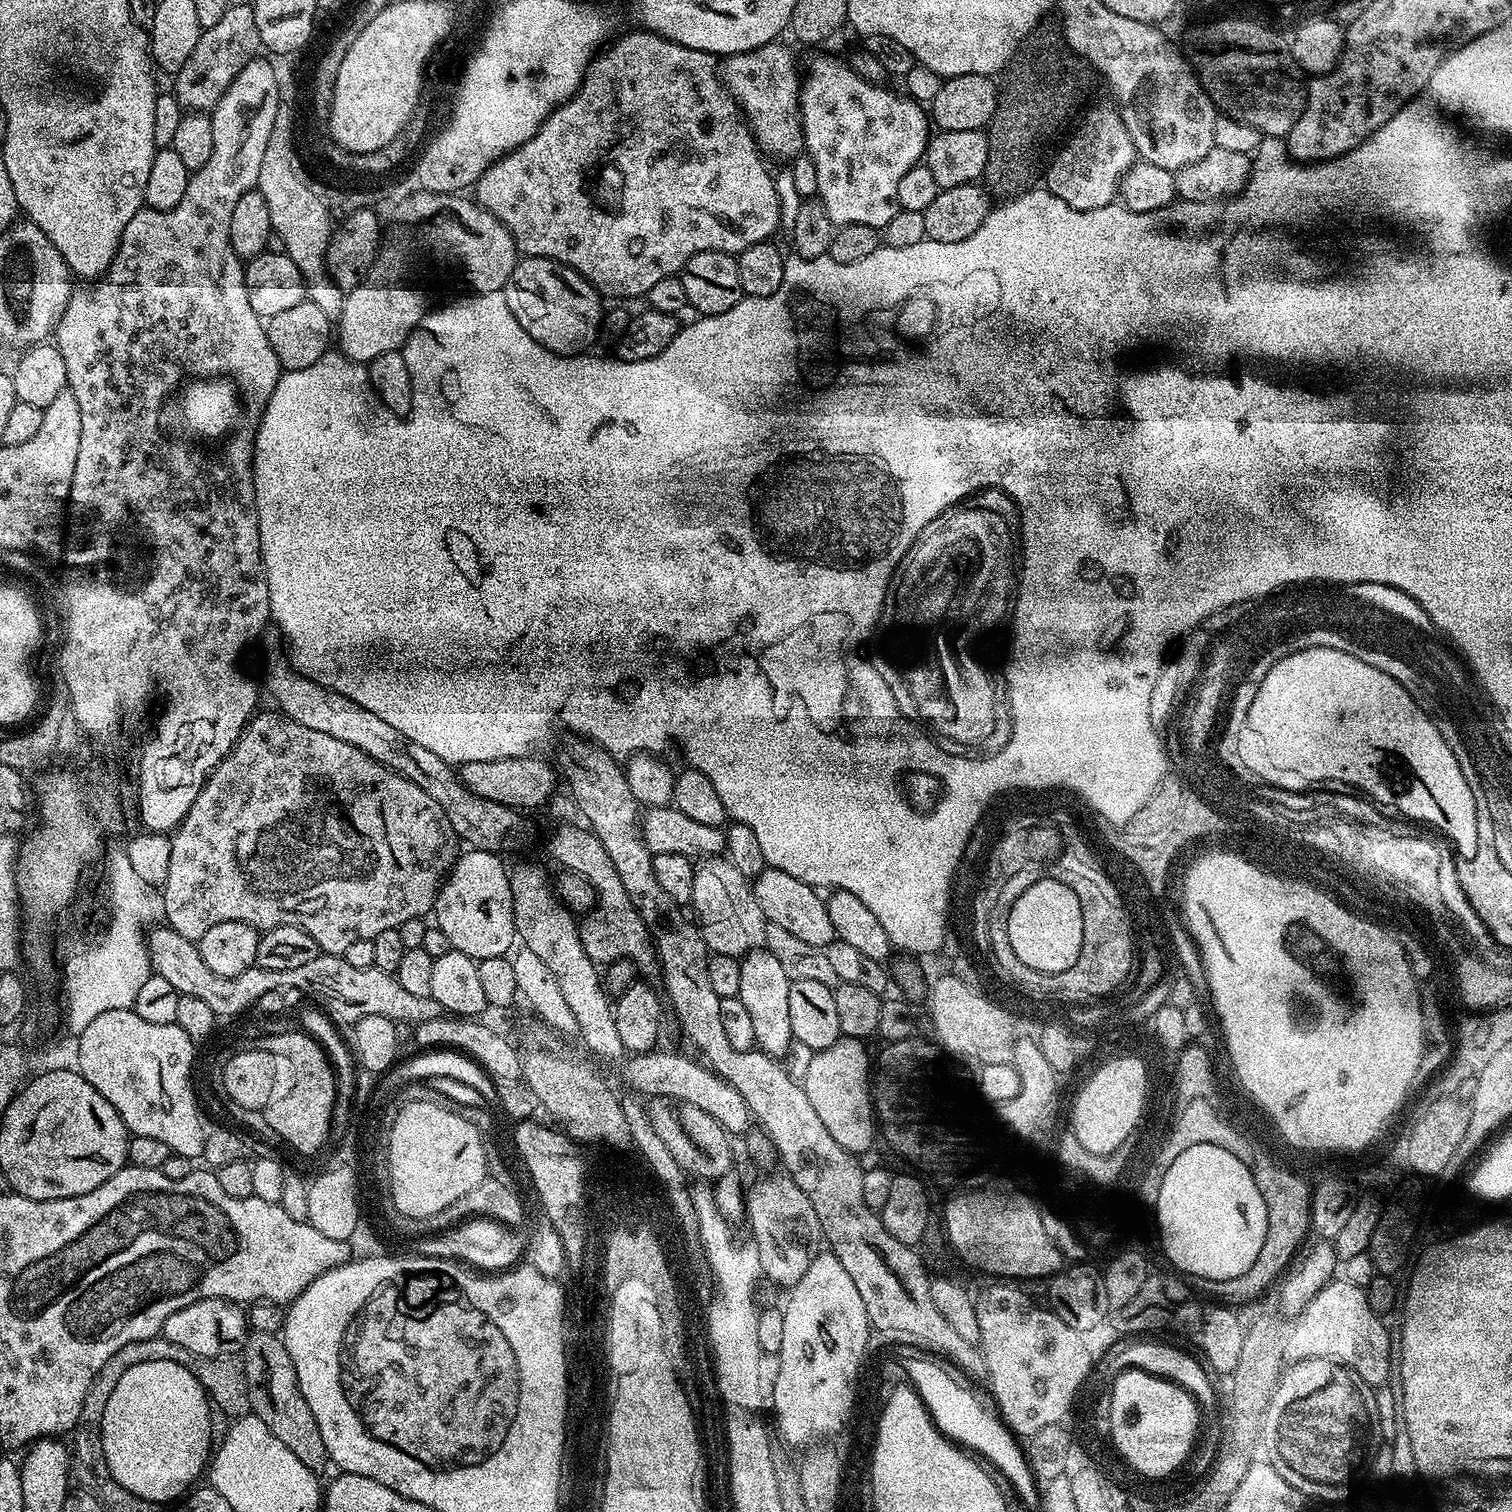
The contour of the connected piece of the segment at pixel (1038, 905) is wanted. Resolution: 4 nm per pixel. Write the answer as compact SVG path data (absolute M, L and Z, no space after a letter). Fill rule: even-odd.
M1060 881L1034 882L1009 910L1008 934L1013 953L1040 972L1062 972L1074 966L1082 946L1082 909L1070 886Z

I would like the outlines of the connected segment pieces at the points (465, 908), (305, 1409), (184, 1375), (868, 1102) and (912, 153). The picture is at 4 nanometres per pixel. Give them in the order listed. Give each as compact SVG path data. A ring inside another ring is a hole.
M468 850L465 853L465 856L463 853L453 864L452 871L448 873L442 885L440 895L436 897L435 927L440 928L442 934L446 934L446 938L450 938L455 951L466 954L471 960L508 956L513 951L512 943L515 945L518 940L512 909L512 881L509 869L504 869L501 857L495 852Z
M251 1331L246 1342L240 1351L240 1361L243 1366L243 1372L246 1374L248 1393L251 1400L251 1413L260 1421L265 1422L267 1428L272 1434L304 1466L315 1473L321 1473L324 1464L328 1460L328 1451L326 1442L322 1442L322 1434L315 1421L314 1412L306 1403L305 1395L302 1394L301 1386L298 1385L298 1374L294 1367L293 1359L290 1358L289 1351L286 1350L283 1339L278 1334L266 1333L262 1331ZM256 1374L266 1374L266 1382L256 1378Z
M170 1361L141 1362L136 1366L131 1366L130 1369L122 1374L122 1378L118 1379L118 1384L111 1391L110 1398L107 1399L105 1414L102 1417L102 1447L105 1450L106 1463L110 1468L110 1474L113 1475L114 1481L118 1482L118 1485L125 1487L130 1493L137 1495L138 1498L148 1500L153 1506L168 1504L171 1500L176 1499L179 1501L197 1483L195 1480L199 1476L201 1479L205 1475L210 1463L210 1453L214 1448L214 1439L212 1440L212 1416L214 1417L214 1412L210 1407L207 1394L204 1393L204 1387L198 1382L198 1378L194 1378L194 1374L190 1374L190 1370L186 1370L186 1366Z
M841 1036L834 1046L826 1046L820 1052L809 1055L804 1068L802 1083L806 1098L822 1118L826 1130L848 1152L859 1153L877 1143L878 1120L874 1115L874 1096L868 1093L868 1052L864 1040Z
M816 56L808 64L808 76L803 77L800 86L800 121L804 127L804 146L806 155L814 162L814 170L818 170L818 190L816 196L822 202L822 206L826 206L826 214L830 214L830 218L837 226L849 224L863 224L872 226L879 230L884 229L890 222L890 218L894 218L897 212L901 211L898 202L898 182L902 182L906 172L913 166L921 163L924 159L924 151L928 149L928 141L930 139L930 131L928 132L928 124L930 128L930 116L926 111L925 105L921 101L912 99L911 96L903 91L890 88L884 84L871 84L864 78L860 77L851 69L850 65L843 59L835 60L832 56Z

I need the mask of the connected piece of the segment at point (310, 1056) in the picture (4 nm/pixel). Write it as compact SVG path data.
M277 1030L269 1036L260 1038L258 1046L262 1050L266 1050L274 1058L274 1087L270 1093L270 1102L266 1102L266 1106L264 1107L262 1119L268 1123L269 1130L272 1131L274 1135L281 1136L294 1151L301 1152L302 1155L309 1156L309 1158L315 1157L316 1154L325 1147L323 1144L326 1142L329 1143L330 1140L329 1132L332 1126L332 1111L334 1110L336 1098L336 1073L333 1071L331 1059L329 1059L327 1053L324 1052L324 1049L320 1047L319 1042L303 1030L296 1030L296 1032L283 1032L283 1030Z

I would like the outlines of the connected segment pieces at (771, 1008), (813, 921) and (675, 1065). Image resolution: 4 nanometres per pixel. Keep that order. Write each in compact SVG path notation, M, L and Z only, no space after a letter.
M763 946L753 947L745 952L740 965L742 975L738 985L739 997L742 1006L746 1006L750 1013L756 1048L767 1052L769 1056L784 1058L788 1047L793 1047L794 1044L790 1030L790 981L786 970L782 970L778 958L774 958L774 954L770 954Z
M765 867L764 873L757 876L751 885L755 907L760 908L763 918L769 924L783 926L790 934L795 934L801 942L815 948L827 948L836 939L836 931L830 923L830 914L825 897L806 882L786 874L784 870Z
M653 1050L638 1054L627 1061L627 1064L629 1063L628 1084L633 1088L629 1088L633 1093L639 1094L641 1097L644 1095L644 1098L668 1096L672 1100L694 1102L694 1106L698 1106L698 1110L706 1110L706 1114L713 1116L730 1134L749 1131L748 1104L742 1098L742 1094L738 1094L738 1090L734 1090L734 1086L730 1086L721 1076L716 1075L703 1063L695 1064L690 1057L679 1056L676 1052L660 1051Z

